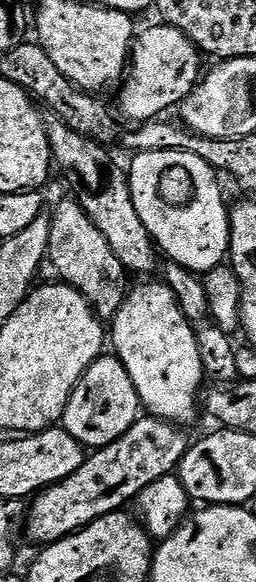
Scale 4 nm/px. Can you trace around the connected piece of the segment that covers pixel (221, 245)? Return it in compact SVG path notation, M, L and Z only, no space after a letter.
M140 151L128 163L132 201L140 221L148 229L155 244L163 256L171 263L179 263L187 271L207 273L227 262L230 253L230 213L226 199L222 196L222 187L218 184L219 172L200 161L187 151Z

